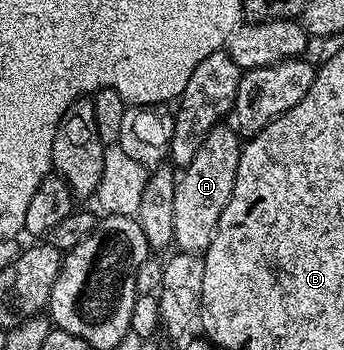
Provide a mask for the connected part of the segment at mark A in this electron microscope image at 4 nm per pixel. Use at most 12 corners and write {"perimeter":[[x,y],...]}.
{"perimeter":[[212,126],[175,182],[173,242],[200,255],[243,142]]}

